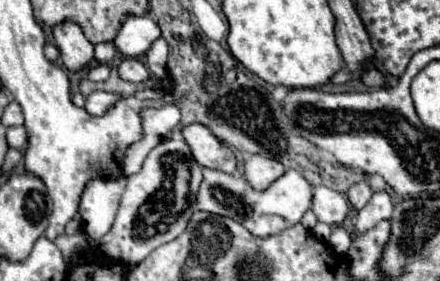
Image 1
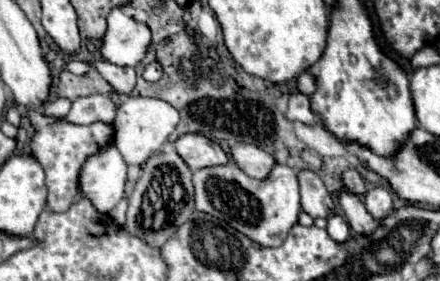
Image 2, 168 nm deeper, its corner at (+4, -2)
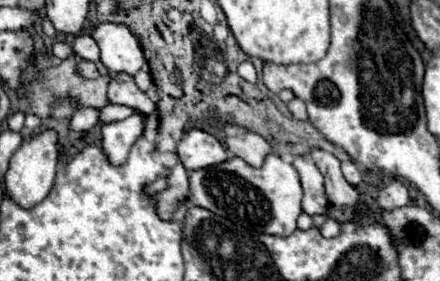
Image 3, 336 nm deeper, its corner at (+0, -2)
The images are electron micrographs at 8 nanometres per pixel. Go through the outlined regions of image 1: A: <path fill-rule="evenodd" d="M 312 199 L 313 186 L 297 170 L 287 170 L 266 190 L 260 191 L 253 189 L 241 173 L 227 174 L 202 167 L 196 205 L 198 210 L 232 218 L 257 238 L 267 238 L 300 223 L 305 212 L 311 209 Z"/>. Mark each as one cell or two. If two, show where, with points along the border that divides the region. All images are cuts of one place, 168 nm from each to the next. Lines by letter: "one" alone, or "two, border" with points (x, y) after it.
A: one

